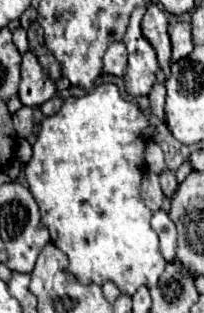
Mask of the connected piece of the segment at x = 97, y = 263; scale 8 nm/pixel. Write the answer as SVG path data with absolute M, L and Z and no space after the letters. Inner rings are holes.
M102 83L84 97L68 97L60 113L42 121L32 159L26 163L26 181L52 243L68 255L68 269L82 283L104 285L112 281L122 293L134 295L142 285L156 285L166 267L166 259L158 251L158 235L150 227L152 211L140 195L142 175L146 171L144 149L152 137L154 125L150 123L150 111L142 111L136 103L124 99L114 83Z

